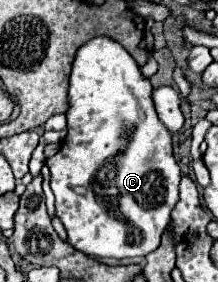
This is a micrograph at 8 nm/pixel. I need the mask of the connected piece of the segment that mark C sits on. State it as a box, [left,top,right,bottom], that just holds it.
[45,37,181,259]

